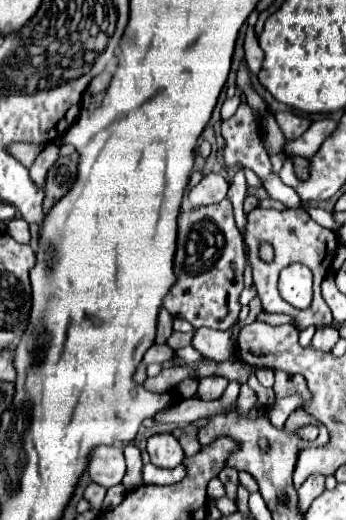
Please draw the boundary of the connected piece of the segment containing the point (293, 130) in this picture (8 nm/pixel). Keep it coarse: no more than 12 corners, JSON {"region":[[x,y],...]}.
{"region":[[290,111],[276,113],[286,139],[300,137],[310,119]]}

